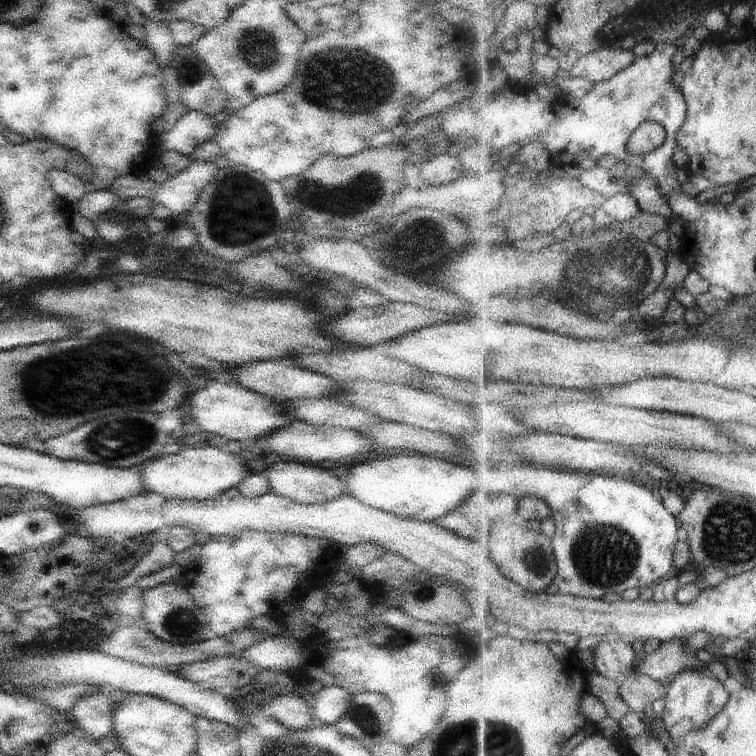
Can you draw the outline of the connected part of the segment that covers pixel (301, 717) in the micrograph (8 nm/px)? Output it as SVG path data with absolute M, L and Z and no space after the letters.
M286 694L275 695L262 708L266 716L278 717L278 720L287 727L301 730L310 727L315 721L313 708L308 706L304 695Z

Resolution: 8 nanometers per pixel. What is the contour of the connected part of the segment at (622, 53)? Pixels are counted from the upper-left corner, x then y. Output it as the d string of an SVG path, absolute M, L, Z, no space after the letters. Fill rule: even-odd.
M616 46L601 48L583 56L570 71L570 76L584 76L596 84L602 83L631 67L636 59L637 56L632 49L620 49Z

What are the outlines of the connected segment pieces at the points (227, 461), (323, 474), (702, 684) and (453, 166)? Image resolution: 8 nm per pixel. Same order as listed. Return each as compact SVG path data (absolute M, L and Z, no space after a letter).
M212 445L199 447L183 446L182 450L175 455L162 455L151 459L141 469L141 475L148 491L173 499L198 499L199 501L218 498L226 490L237 488L238 483L246 480L246 477L249 477L251 474L252 470L246 466L246 460L242 456L218 450Z
M276 460L266 473L272 492L298 504L333 501L348 492L344 480L328 474L321 464L302 464L295 460Z
M707 670L682 671L672 679L668 687L669 691L665 696L667 707L662 718L673 742L683 741L686 736L703 731L713 717L718 716L728 706L732 693L726 683L720 682Z
M440 154L433 159L419 163L418 166L421 171L420 179L431 185L448 184L466 174L457 154Z

